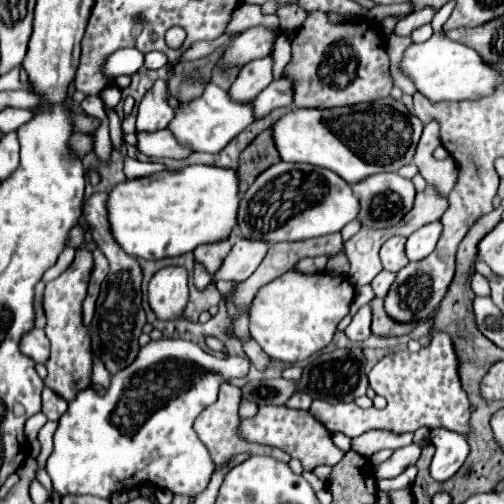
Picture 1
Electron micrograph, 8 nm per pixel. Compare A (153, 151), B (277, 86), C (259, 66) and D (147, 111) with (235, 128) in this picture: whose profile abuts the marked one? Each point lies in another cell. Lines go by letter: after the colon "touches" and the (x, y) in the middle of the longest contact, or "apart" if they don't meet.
A: touches (180, 141)
B: touches (253, 110)
C: touches (237, 100)
D: touches (171, 120)

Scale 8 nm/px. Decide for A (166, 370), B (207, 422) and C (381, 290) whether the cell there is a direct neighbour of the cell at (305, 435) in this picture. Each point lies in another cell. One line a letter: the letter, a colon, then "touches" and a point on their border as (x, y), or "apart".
A: apart
B: touches (259, 444)
C: apart

